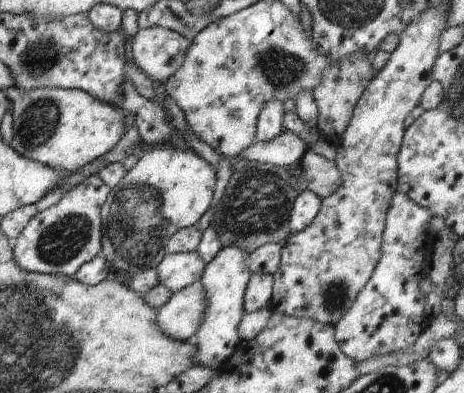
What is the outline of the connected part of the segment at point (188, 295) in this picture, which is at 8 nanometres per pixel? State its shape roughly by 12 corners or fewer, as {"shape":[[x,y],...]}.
{"shape":[[200,281],[156,310],[162,332],[188,341],[205,318]]}

